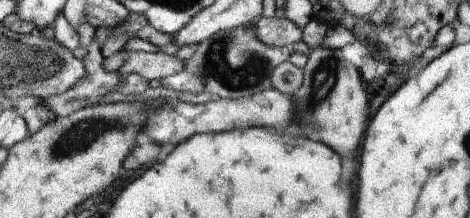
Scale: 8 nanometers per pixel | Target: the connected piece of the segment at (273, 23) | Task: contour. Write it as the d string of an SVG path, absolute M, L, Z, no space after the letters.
M263 16L257 24L257 34L269 46L275 46L275 48L289 46L291 48L291 44L295 44L303 38L303 28L297 26L297 22L293 22L289 18Z

